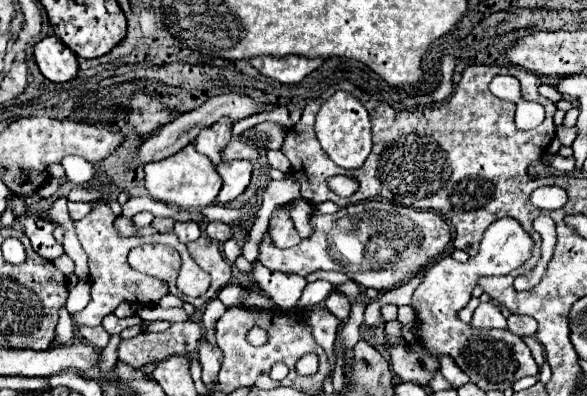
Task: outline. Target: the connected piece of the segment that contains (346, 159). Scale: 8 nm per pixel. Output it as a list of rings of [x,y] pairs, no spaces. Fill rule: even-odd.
[[[336,92],[328,98],[316,114],[316,136],[330,160],[344,169],[358,169],[368,158],[372,148],[370,118],[358,98],[348,92]]]

